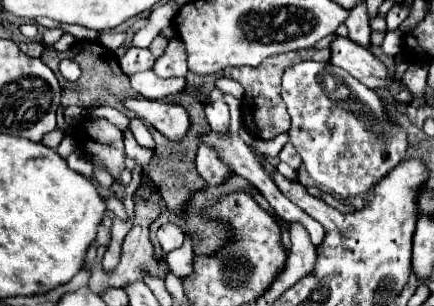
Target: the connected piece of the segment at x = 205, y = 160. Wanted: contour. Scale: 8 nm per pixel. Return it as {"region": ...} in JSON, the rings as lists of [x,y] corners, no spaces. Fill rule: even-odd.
{"region":[[[200,145],[196,158],[195,158],[196,168],[200,172],[200,176],[206,180],[206,184],[220,184],[224,178],[230,176],[230,170],[218,162],[218,154],[216,150],[208,146]]]}

